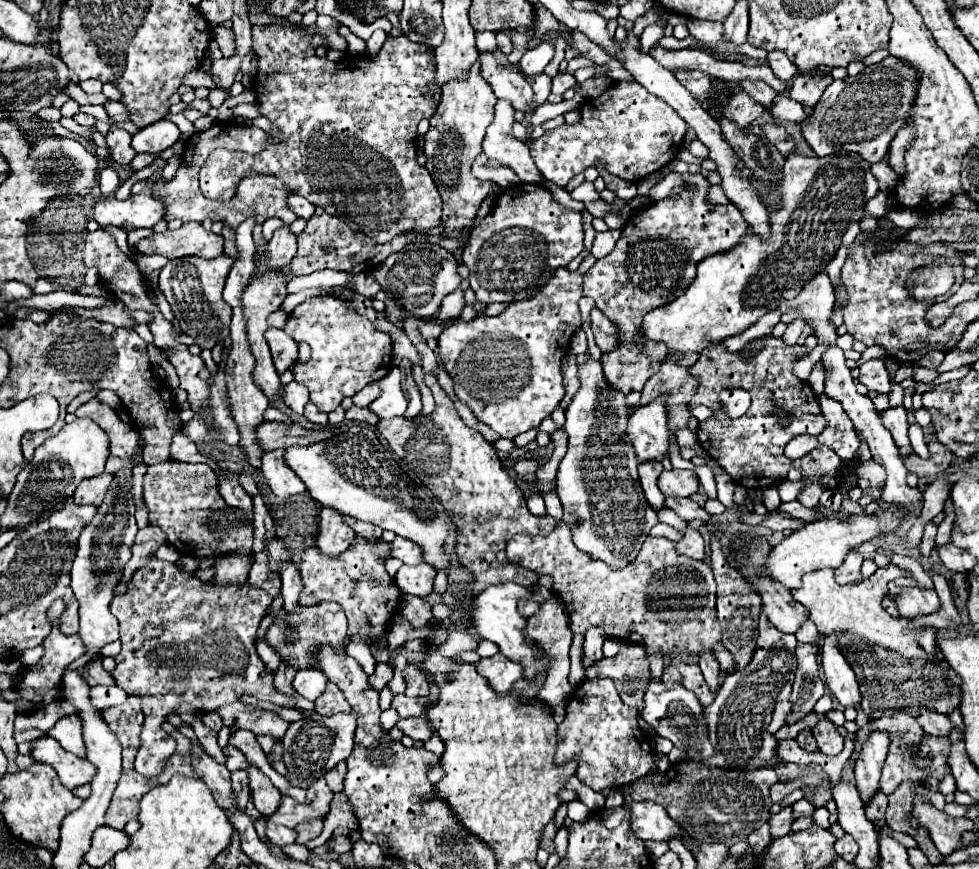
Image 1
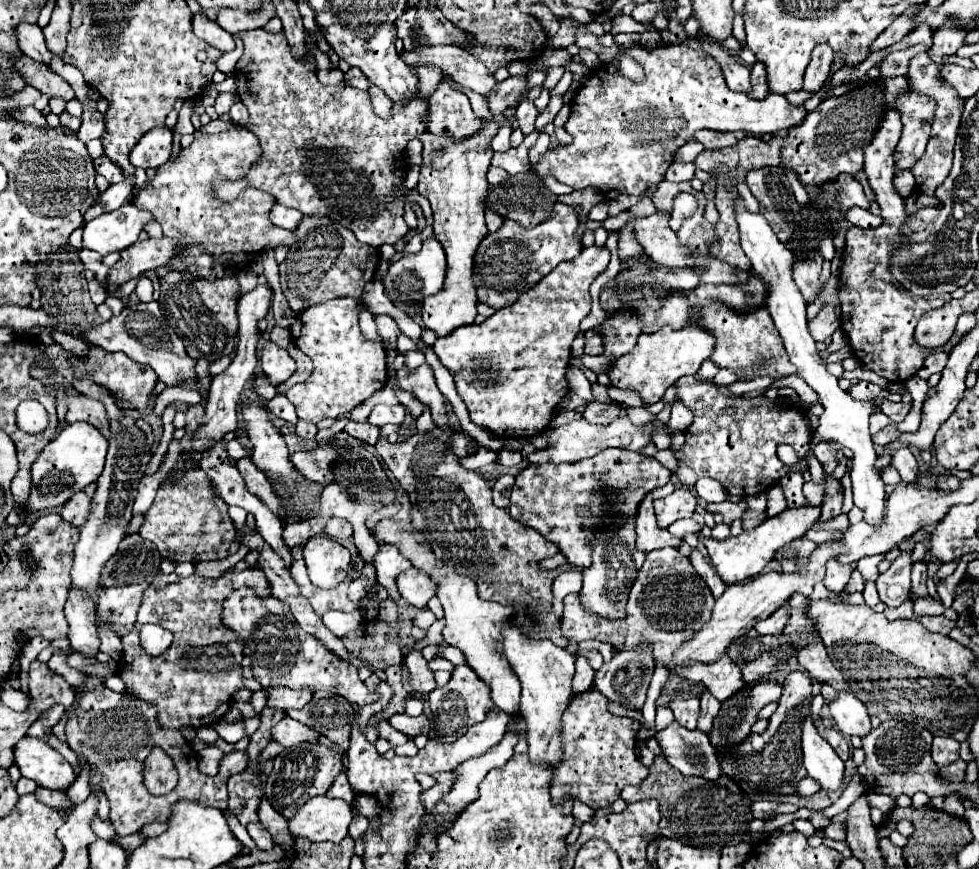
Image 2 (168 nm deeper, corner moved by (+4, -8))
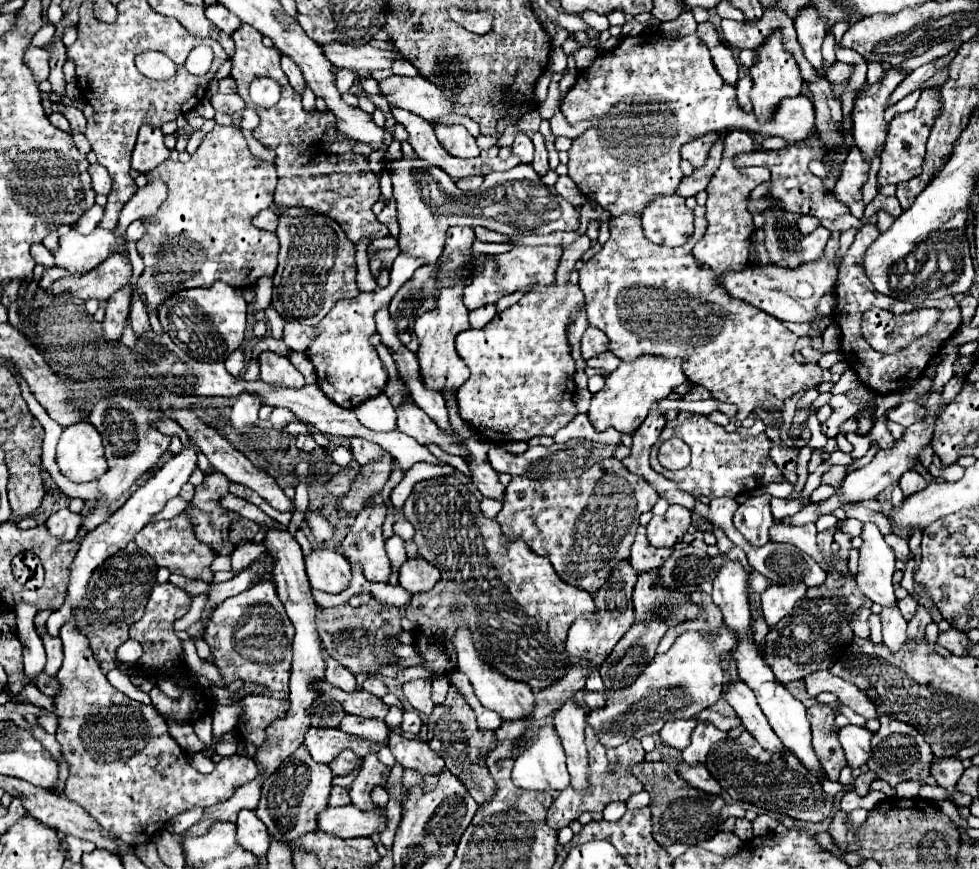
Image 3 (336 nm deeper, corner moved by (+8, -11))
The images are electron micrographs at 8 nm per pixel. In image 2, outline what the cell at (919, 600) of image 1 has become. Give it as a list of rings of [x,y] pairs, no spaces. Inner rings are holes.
[[[922,615],[922,617],[918,617],[918,621],[928,631],[936,631],[936,633],[942,633],[942,635],[948,635],[950,629],[956,627],[956,623],[950,621],[950,619],[946,619],[944,615]]]

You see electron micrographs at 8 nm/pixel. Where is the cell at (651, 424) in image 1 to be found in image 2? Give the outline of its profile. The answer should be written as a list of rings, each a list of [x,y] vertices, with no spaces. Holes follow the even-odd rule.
[[[608,449],[600,455],[594,455],[584,461],[576,463],[548,463],[548,465],[530,465],[522,473],[516,475],[516,483],[510,495],[508,511],[510,515],[540,531],[540,535],[546,541],[552,541],[560,547],[560,551],[566,555],[566,559],[572,565],[588,567],[590,565],[590,547],[584,539],[584,533],[580,529],[580,519],[576,515],[576,505],[590,505],[594,513],[594,525],[604,527],[606,521],[602,521],[606,515],[636,515],[636,507],[644,495],[644,491],[652,491],[660,485],[666,485],[670,481],[672,471],[666,469],[658,459],[644,457],[638,451],[628,449]],[[598,485],[610,487],[614,495],[594,497],[590,495]],[[608,503],[608,505],[602,505]]]

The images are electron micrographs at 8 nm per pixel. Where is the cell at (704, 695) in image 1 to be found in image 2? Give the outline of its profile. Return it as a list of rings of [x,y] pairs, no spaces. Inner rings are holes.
[[[678,691],[668,705],[680,725],[684,725],[688,729],[696,729],[698,713],[700,713],[700,699],[696,695]]]

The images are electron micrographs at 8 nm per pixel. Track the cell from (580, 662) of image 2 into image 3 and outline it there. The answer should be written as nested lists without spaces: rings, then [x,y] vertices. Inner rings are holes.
[[[568,700],[554,714],[554,726],[562,740],[566,752],[568,772],[572,776],[574,790],[586,790],[590,786],[590,770],[588,770],[588,752],[584,744],[584,726],[586,726],[586,710],[576,708],[574,700]]]

